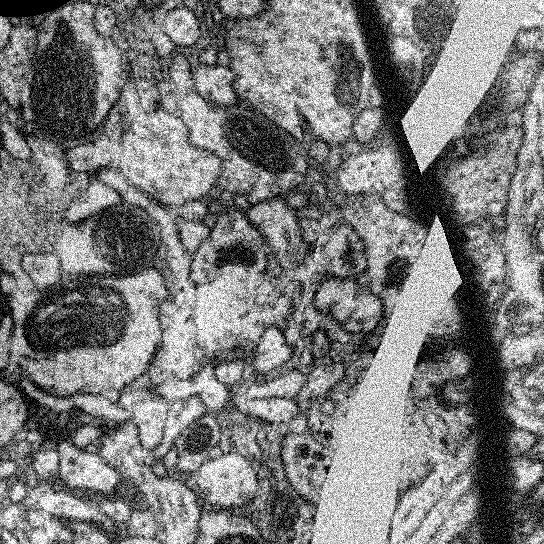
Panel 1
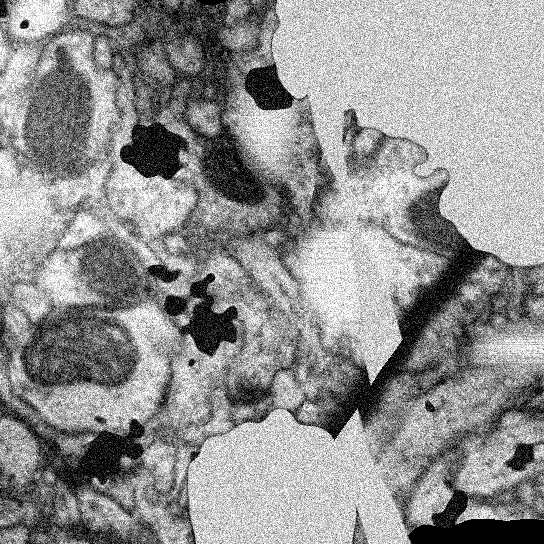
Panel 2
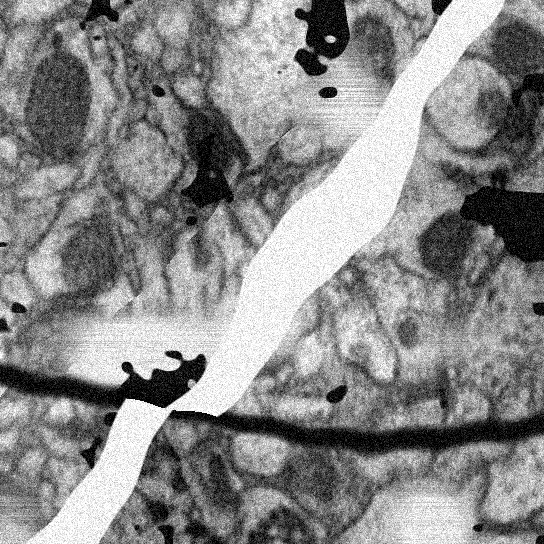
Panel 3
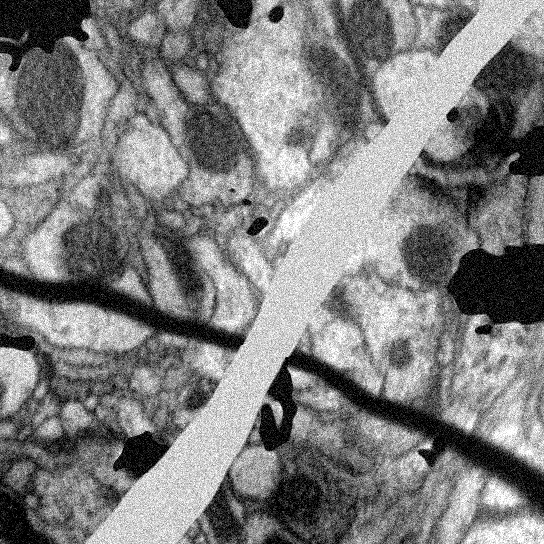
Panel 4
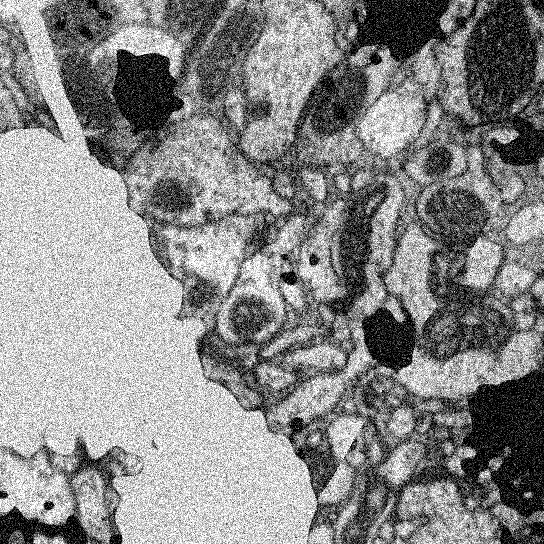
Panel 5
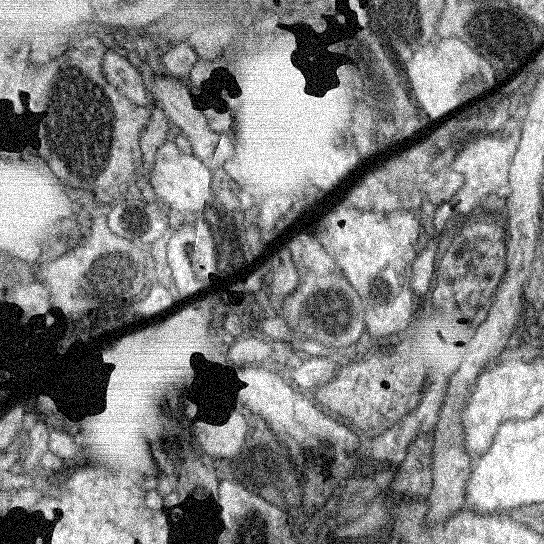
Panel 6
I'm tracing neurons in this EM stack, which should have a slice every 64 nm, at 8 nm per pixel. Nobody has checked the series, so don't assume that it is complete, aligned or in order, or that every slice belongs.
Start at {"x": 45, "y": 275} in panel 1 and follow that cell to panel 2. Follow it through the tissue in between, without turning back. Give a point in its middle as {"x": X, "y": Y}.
{"x": 32, "y": 300}

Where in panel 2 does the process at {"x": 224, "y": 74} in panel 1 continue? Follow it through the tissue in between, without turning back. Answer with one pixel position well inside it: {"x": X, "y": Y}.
{"x": 206, "y": 115}

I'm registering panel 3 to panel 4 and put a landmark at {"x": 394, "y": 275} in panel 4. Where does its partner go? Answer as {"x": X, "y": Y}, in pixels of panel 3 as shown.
{"x": 409, "y": 264}

